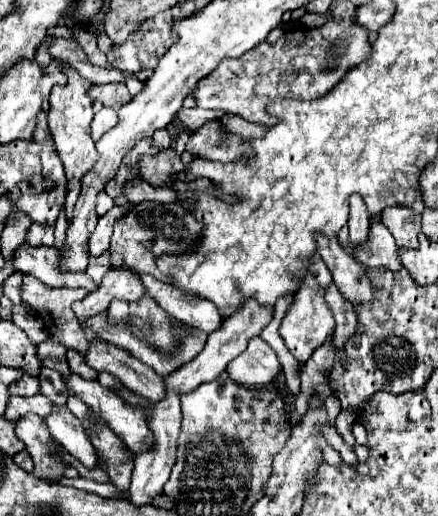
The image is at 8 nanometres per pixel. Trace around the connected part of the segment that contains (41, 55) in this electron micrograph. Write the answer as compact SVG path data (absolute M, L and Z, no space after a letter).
M47 37L47 39L41 43L41 47L37 49L35 59L37 59L37 63L39 63L41 67L47 67L47 65L49 65L49 61L51 61L51 55L49 55L49 51L47 51L49 43L51 43L51 37Z

